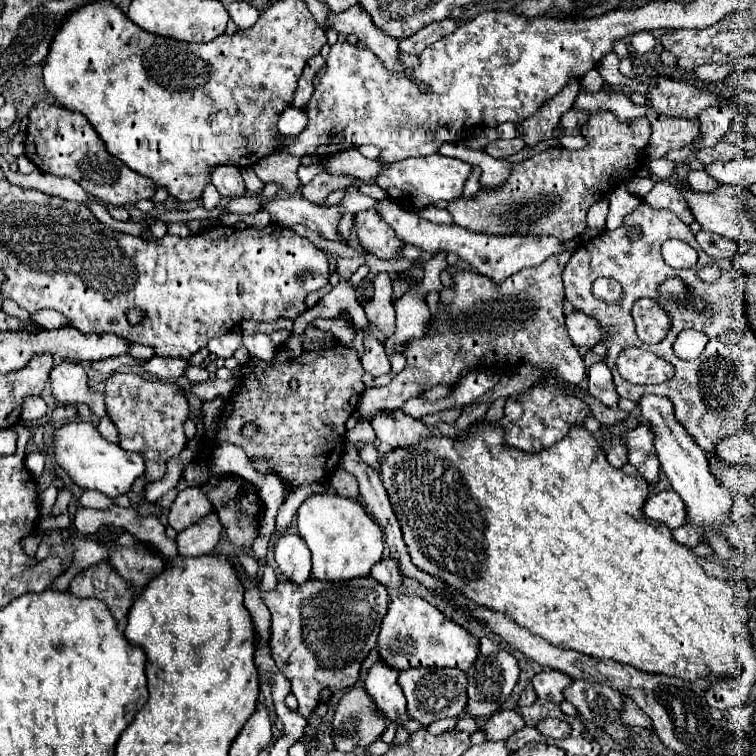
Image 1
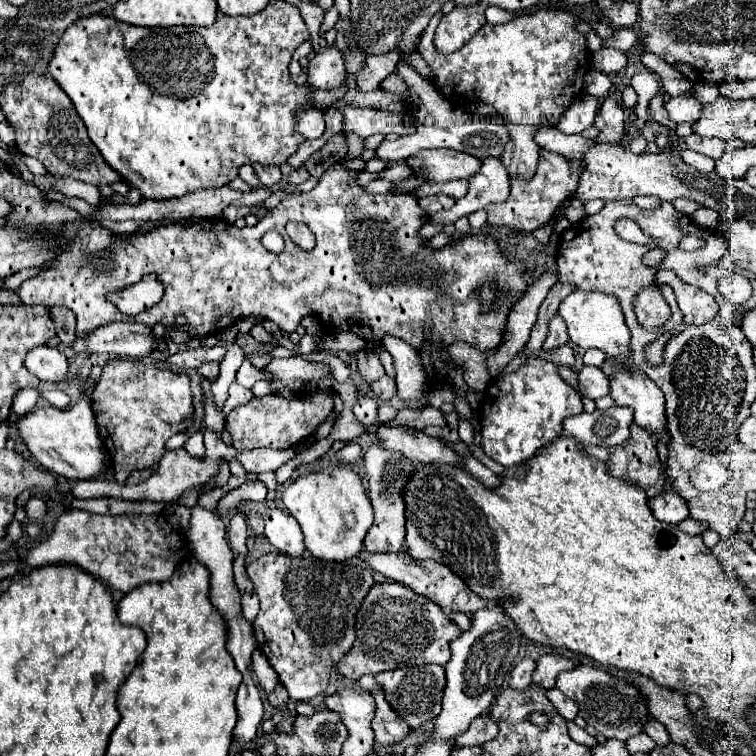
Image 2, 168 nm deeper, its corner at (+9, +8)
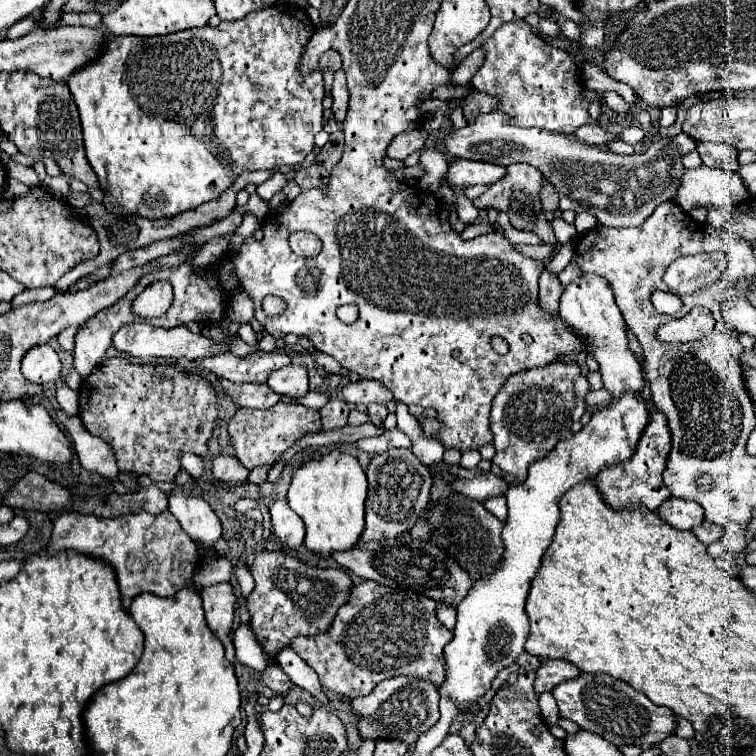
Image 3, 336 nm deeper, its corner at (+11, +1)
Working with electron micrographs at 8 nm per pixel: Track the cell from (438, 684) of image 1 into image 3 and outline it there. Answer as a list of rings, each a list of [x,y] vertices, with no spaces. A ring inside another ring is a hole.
[[[392,677],[378,683],[370,695],[352,699],[350,705],[364,717],[364,721],[358,723],[360,735],[366,739],[400,739],[410,745],[438,721],[438,699],[440,697],[434,683],[424,679]]]

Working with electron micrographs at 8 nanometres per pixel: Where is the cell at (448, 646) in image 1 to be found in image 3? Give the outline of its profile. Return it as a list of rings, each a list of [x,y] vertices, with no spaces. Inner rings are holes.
[[[364,581],[352,589],[350,601],[340,607],[328,633],[318,637],[300,635],[292,641],[292,649],[318,673],[326,689],[354,699],[368,695],[380,681],[396,675],[422,677],[438,687],[444,681],[442,649],[450,641],[452,631],[436,619],[432,599]]]

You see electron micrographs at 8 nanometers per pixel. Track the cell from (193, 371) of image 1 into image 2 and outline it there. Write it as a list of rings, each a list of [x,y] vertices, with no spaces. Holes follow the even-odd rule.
[[[204,380],[202,382],[202,388],[204,388],[204,396],[206,396],[206,426],[216,430],[218,434],[222,432],[222,426],[224,426],[224,416],[222,412],[214,406],[212,402],[212,394],[210,394],[210,382]]]

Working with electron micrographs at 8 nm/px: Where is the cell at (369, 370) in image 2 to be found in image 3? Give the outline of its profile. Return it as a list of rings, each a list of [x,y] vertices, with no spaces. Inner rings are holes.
[[[360,379],[360,381],[350,381],[348,385],[342,387],[342,399],[352,405],[388,403],[392,399],[392,393],[380,381]]]

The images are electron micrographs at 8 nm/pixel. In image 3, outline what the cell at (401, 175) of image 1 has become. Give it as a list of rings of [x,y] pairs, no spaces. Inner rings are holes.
[[[454,159],[448,165],[446,179],[454,187],[470,187],[470,185],[492,185],[504,175],[504,167],[494,163],[482,161],[468,161],[468,159]]]

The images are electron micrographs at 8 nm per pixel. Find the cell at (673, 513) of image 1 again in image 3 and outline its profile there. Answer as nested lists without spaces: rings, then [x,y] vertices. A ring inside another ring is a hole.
[[[676,497],[666,499],[656,513],[676,529],[692,529],[704,521],[704,509],[696,501]]]

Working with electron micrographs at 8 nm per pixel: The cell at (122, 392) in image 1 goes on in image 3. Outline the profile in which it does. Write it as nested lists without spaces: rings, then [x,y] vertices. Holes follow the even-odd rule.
[[[114,357],[100,363],[84,379],[80,389],[80,419],[92,435],[104,439],[112,447],[118,471],[148,475],[154,481],[174,481],[174,475],[180,471],[178,453],[206,453],[206,443],[212,437],[216,421],[216,409],[216,393],[200,375],[196,377],[170,365],[134,365],[126,357]]]

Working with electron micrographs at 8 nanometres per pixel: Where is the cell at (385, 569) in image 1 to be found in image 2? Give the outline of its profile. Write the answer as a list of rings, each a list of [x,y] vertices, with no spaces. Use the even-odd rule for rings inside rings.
[[[372,444],[364,452],[364,470],[368,476],[368,496],[374,508],[374,524],[370,526],[364,546],[368,552],[398,552],[404,546],[404,524],[406,524],[406,502],[404,502],[404,488],[406,482],[414,476],[416,464],[406,458],[402,452],[386,450],[378,444]]]

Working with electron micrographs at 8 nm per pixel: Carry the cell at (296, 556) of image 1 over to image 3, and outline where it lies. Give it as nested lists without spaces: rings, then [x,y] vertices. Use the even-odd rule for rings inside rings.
[[[274,501],[270,505],[272,533],[284,549],[298,549],[304,541],[304,523],[288,507],[286,501]]]

